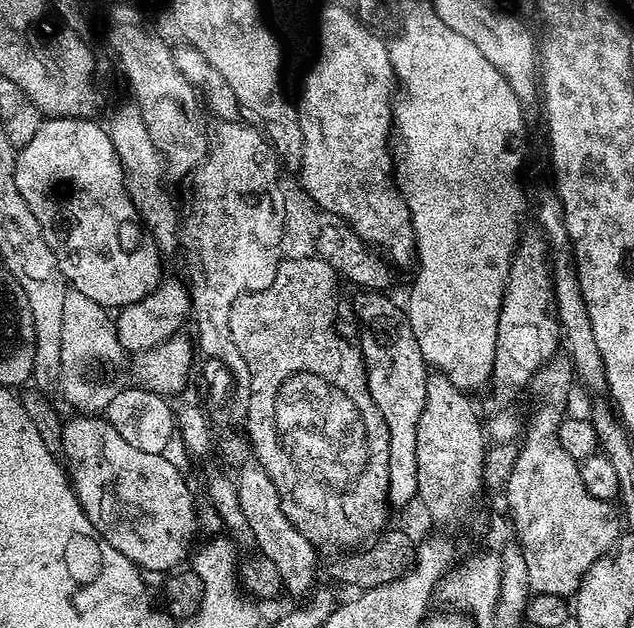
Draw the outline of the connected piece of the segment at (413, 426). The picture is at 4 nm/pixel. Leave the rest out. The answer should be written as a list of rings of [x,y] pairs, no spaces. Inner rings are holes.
[[[362,293],[358,298],[358,318],[366,325],[360,341],[362,358],[366,361],[366,383],[372,400],[388,424],[390,437],[387,496],[391,507],[406,508],[417,496],[416,432],[425,407],[428,363],[420,352],[407,311],[393,306],[385,293]]]

